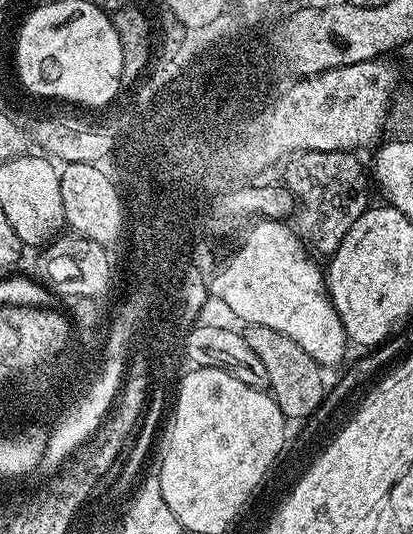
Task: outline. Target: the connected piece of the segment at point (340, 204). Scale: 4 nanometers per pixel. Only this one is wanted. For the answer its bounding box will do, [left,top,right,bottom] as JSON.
[284,150,371,255]

